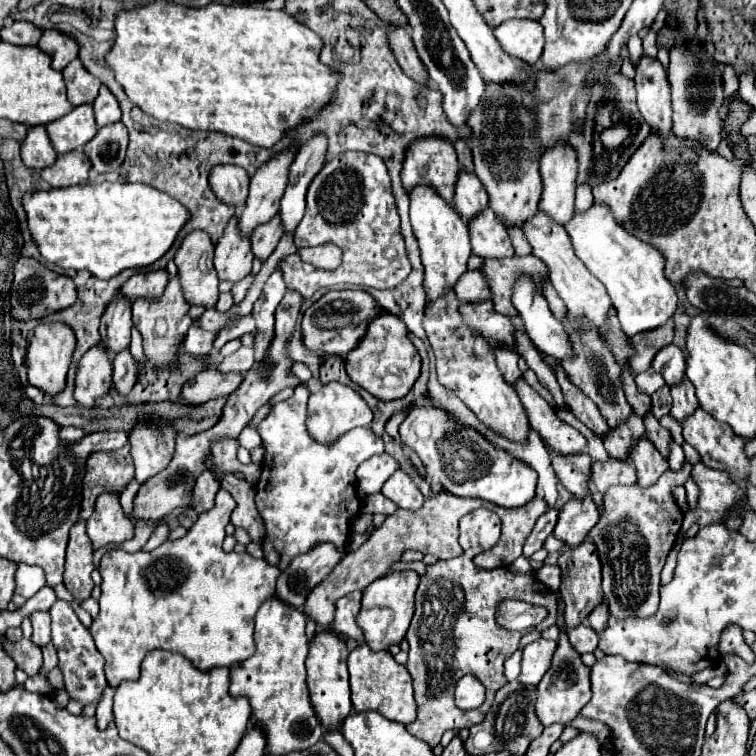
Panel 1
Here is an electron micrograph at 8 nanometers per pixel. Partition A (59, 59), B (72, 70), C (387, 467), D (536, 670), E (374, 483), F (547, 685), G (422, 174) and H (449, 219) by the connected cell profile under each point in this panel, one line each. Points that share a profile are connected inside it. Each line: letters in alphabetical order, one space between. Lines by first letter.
A
B
C E
D
F
G
H

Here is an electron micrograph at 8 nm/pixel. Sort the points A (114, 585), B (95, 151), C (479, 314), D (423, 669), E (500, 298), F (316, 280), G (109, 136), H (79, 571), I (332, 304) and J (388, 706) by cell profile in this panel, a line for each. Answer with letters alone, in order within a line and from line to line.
A
B G
C
D
E
F
H
I
J

